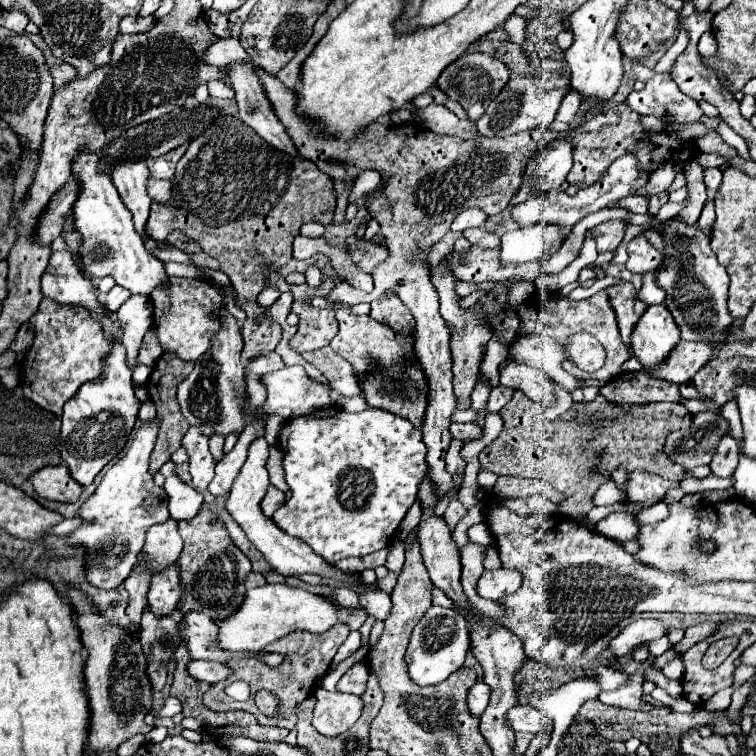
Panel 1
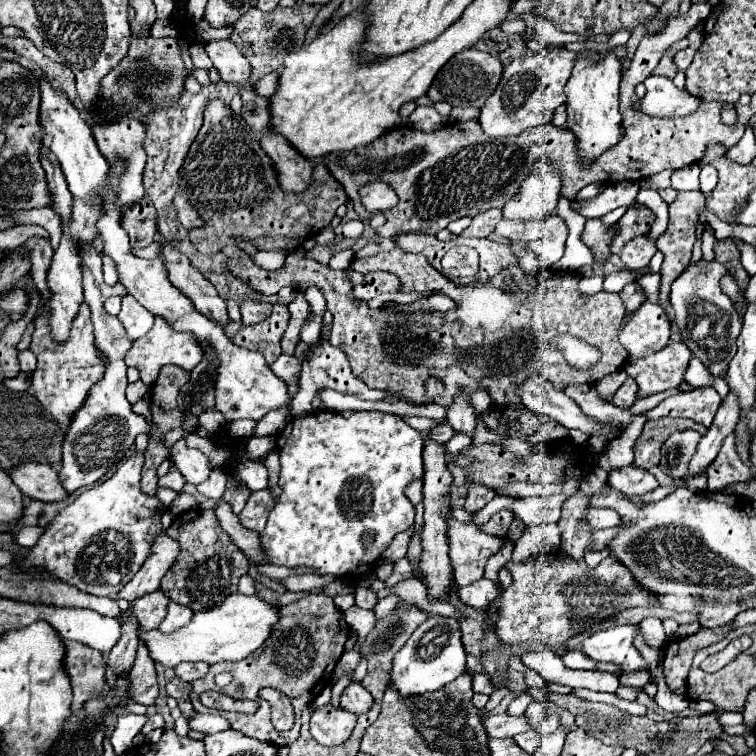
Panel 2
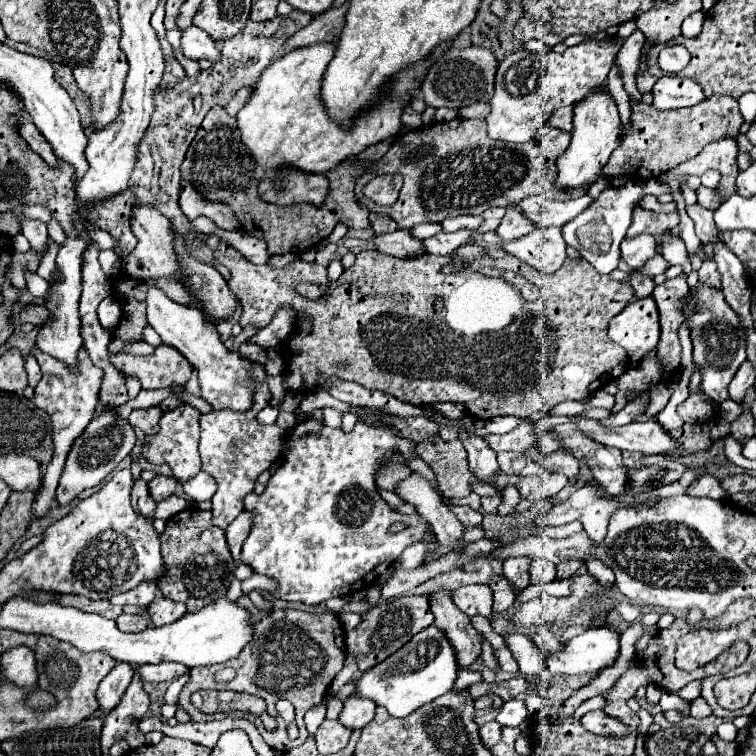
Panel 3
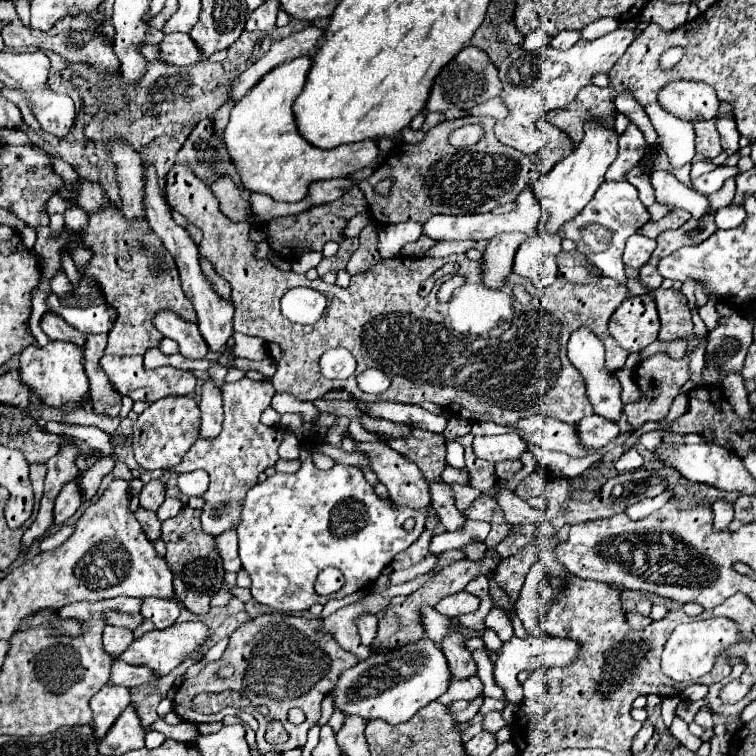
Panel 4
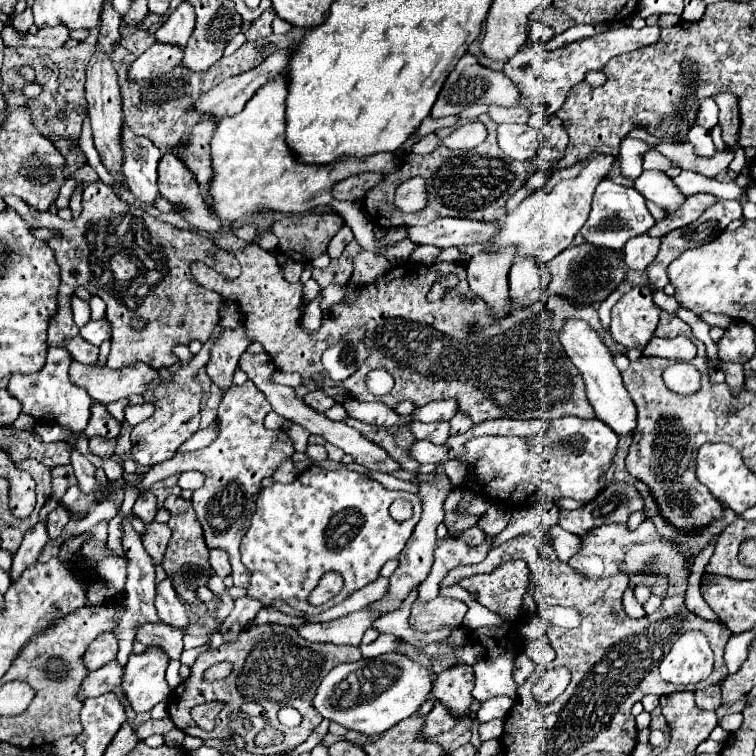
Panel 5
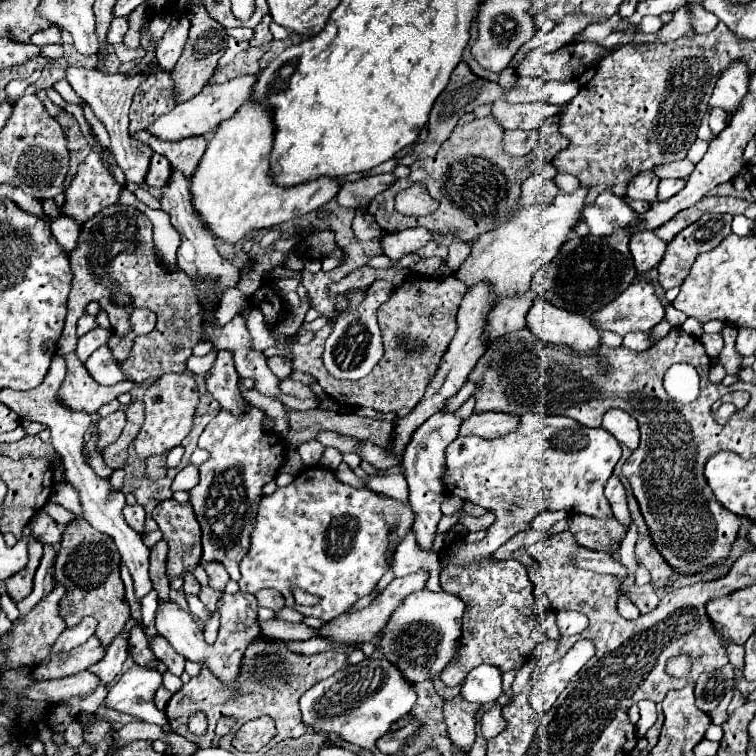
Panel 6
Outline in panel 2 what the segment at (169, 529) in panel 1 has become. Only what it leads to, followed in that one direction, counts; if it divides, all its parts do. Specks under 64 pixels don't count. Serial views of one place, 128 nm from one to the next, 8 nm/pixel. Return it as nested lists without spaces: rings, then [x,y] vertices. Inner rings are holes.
[[[164,532],[156,536],[154,546],[152,546],[152,556],[144,562],[140,572],[116,594],[116,598],[134,602],[140,596],[156,592],[160,588],[162,576],[174,564],[176,556],[178,556],[178,542],[168,538]]]

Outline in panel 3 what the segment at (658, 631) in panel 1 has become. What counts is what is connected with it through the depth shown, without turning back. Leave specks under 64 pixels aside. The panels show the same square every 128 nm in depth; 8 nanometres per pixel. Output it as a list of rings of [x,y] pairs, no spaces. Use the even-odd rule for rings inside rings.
[[[590,628],[562,642],[562,648],[544,654],[550,674],[582,674],[614,666],[620,652],[620,634],[608,628]],[[660,687],[661,699],[659,705],[663,712],[670,709],[675,709],[683,714],[683,717],[689,716],[690,703],[682,700],[676,693],[669,692],[663,687]]]

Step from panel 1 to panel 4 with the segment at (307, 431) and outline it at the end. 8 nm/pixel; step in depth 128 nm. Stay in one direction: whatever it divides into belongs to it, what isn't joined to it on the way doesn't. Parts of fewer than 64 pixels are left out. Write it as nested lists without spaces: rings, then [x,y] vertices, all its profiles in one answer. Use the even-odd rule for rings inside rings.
[[[302,448],[300,452],[300,462],[302,468],[296,474],[276,474],[262,484],[256,484],[248,492],[238,526],[240,560],[242,568],[248,570],[252,578],[252,598],[284,614],[308,610],[312,604],[324,606],[332,598],[344,598],[352,592],[368,588],[398,552],[406,550],[412,542],[418,540],[418,536],[424,532],[426,522],[426,516],[422,512],[414,512],[412,508],[404,508],[392,500],[378,498],[374,488],[364,480],[362,472],[356,466],[336,464],[326,472],[318,470],[306,448]],[[406,518],[416,520],[416,528],[412,532],[406,532],[402,526]],[[324,566],[336,566],[346,578],[344,588],[332,596],[318,596],[314,592],[316,576],[324,570]]]

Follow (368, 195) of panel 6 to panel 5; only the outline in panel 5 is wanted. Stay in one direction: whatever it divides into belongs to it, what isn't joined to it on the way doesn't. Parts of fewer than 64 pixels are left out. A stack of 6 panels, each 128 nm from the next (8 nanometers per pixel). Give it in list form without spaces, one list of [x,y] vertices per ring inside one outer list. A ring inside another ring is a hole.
[[[364,172],[364,174],[356,174],[356,176],[346,178],[340,184],[336,184],[334,190],[332,190],[332,194],[334,194],[336,200],[358,202],[358,200],[362,200],[366,196],[368,190],[372,190],[380,182],[382,182],[382,174]]]

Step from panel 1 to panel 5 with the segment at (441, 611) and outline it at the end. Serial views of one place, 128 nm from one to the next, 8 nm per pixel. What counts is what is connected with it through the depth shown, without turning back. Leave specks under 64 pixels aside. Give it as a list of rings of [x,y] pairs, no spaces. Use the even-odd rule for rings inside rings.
[[[384,654],[372,660],[340,664],[330,670],[316,688],[312,706],[322,718],[370,738],[416,714],[416,710],[428,700],[430,692],[432,680],[424,666],[400,654]]]

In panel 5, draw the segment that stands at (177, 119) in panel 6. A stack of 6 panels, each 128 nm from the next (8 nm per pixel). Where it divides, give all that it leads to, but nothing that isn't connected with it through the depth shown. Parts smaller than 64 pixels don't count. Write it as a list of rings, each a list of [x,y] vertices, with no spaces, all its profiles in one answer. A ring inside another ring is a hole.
[[[290,50],[274,52],[260,66],[244,74],[226,78],[224,82],[214,86],[210,92],[204,92],[190,106],[190,110],[196,110],[214,120],[222,120],[224,116],[238,114],[260,86],[264,86],[268,80],[276,78],[284,70],[284,66],[288,64],[288,54]]]

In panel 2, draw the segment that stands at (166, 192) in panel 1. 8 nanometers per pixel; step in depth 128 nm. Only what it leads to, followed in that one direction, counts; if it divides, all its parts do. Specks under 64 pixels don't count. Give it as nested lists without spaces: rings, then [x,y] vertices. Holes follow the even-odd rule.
[[[176,194],[174,206],[176,206],[176,210],[178,210],[178,220],[180,220],[188,230],[204,226],[204,220],[198,216],[198,212],[192,208],[192,204],[188,202],[188,198],[186,198],[184,194]]]

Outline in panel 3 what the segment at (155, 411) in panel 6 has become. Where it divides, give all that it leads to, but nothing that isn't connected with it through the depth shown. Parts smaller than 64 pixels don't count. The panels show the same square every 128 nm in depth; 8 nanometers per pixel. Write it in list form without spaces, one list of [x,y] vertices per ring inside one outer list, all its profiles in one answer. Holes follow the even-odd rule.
[[[178,404],[174,410],[168,410],[166,414],[162,414],[162,418],[158,422],[160,430],[156,434],[144,438],[140,454],[146,458],[146,462],[150,462],[154,466],[166,462],[170,466],[174,478],[180,482],[186,482],[196,472],[200,472],[200,456],[198,456],[200,426],[198,426],[198,420],[200,420],[200,412],[196,408]]]

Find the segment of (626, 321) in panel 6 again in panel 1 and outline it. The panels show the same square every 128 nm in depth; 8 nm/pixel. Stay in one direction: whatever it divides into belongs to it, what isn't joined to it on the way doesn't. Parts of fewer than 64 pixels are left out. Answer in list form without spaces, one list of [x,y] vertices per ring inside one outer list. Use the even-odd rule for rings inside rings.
[[[664,304],[648,306],[630,336],[632,356],[638,358],[638,362],[644,366],[658,364],[668,356],[678,340],[680,330],[668,308]]]

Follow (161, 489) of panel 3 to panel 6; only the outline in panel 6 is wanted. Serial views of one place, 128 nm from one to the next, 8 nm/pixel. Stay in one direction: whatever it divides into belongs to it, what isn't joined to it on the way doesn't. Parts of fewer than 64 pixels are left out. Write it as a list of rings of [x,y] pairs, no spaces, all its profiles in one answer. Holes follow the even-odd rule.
[[[134,504],[134,506],[124,506],[124,520],[128,522],[130,528],[134,528],[138,534],[142,534],[144,530],[144,508],[140,504]]]

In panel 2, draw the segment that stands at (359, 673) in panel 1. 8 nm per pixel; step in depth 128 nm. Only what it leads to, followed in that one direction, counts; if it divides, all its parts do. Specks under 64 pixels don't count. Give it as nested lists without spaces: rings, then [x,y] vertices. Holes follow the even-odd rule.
[[[352,682],[346,686],[346,690],[342,692],[342,708],[348,710],[348,712],[354,712],[354,714],[364,714],[372,708],[374,704],[374,698],[372,694],[360,686],[360,682]]]

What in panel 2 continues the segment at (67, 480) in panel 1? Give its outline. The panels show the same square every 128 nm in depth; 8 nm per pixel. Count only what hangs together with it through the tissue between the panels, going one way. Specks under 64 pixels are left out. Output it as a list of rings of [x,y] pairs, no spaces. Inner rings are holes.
[[[24,462],[20,466],[14,466],[8,474],[20,492],[32,500],[58,502],[68,496],[58,480],[56,470],[50,464]]]

